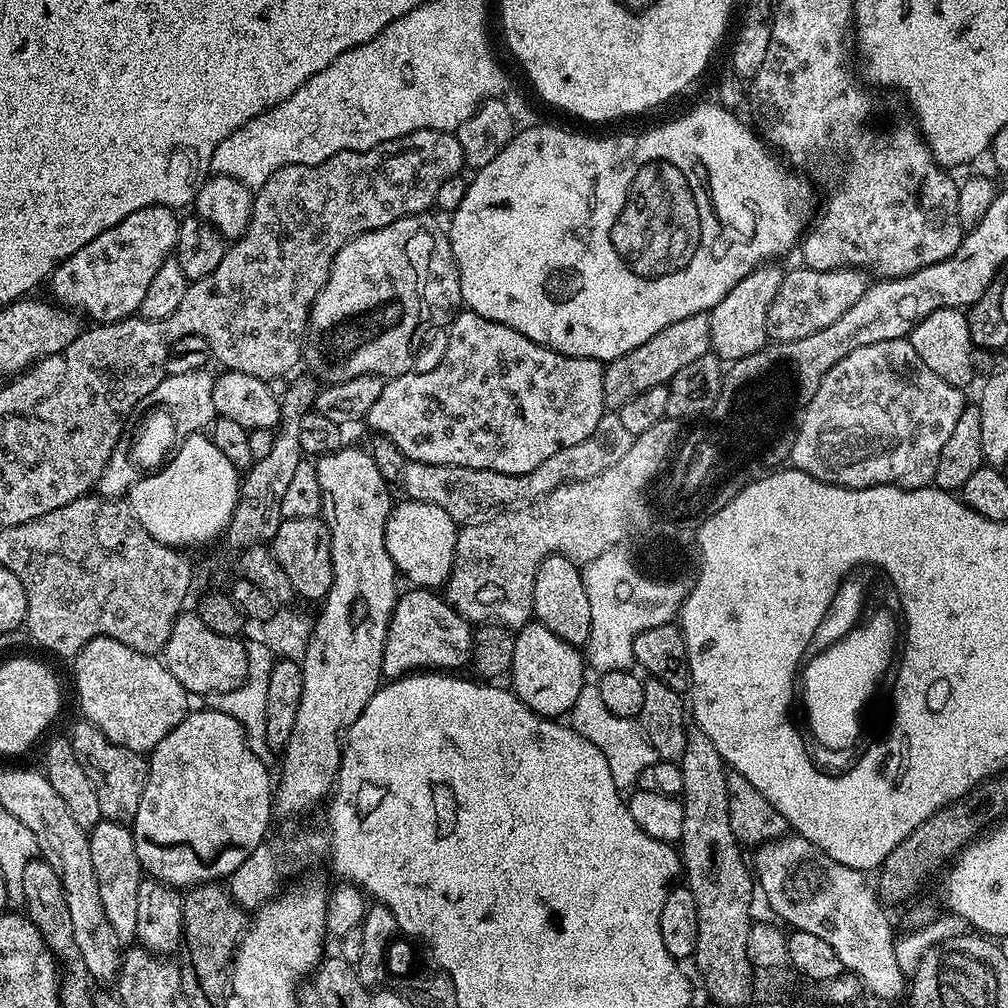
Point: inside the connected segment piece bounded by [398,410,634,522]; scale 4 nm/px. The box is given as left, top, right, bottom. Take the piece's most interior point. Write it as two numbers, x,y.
463,492

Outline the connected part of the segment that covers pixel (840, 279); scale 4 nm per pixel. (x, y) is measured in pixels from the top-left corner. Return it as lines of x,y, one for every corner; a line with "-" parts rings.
803,266
789,267
766,314
769,337
773,341
787,342
818,334
818,330
830,326
830,322
838,322
838,318
842,318
842,314
846,314
846,310
850,310
850,306
854,306
858,298
862,298
869,283
869,273
858,268
837,268
823,272

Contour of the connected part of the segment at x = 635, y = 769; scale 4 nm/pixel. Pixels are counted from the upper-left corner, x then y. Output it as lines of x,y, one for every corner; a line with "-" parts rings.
585,682
582,690
578,690
578,698
574,698
570,713
570,726
579,736
598,746
602,758
606,758
606,766
610,766
610,778
614,778
616,787
621,790
635,789
639,785
642,770
656,764
656,751
654,746
650,746
639,719
618,718
618,714
610,714
595,682

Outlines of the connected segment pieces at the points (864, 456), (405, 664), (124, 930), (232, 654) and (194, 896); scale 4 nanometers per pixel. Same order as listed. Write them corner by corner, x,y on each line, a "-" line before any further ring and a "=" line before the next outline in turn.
911,339
891,340
890,342
874,342
870,346
858,346
858,350
850,350
838,366
834,366
822,378
822,386
814,390
814,394
807,397
804,413
798,416
796,425
796,437
792,443
792,454
790,457
791,467
797,468
800,472
810,474
818,482
826,482
834,486
843,488
869,488
879,484
896,484
899,488
926,488
935,481
938,470
938,454
942,454
942,446
946,446
950,434
954,430
958,418
962,418
962,410
966,407
964,400
965,393
959,388
955,388
950,382
938,378
922,358
918,358
918,350
914,350
=
430,588
407,589
409,592
399,597
396,609
392,612
392,621
388,624
388,645
384,647
384,671
388,678
399,678
421,670
460,670
472,659
472,645
474,643
473,625
453,610
443,595
437,594
=
102,818
88,832
88,838
93,872
97,875
103,909
121,945
131,945
136,940
138,930
138,886
142,879
132,829
129,825
=
181,611
168,635
162,649
164,665
182,682
189,694
229,692
239,686
248,677
248,650
243,639
235,636
223,636
210,630
206,622
195,611
=
220,882
198,884
187,889
183,897
183,951
188,951
188,960
192,963
196,984
204,991
205,998
212,1004
220,1004
224,1000
224,988
226,992
226,969
236,951
238,934
243,933
246,927
245,909
232,899
231,891

